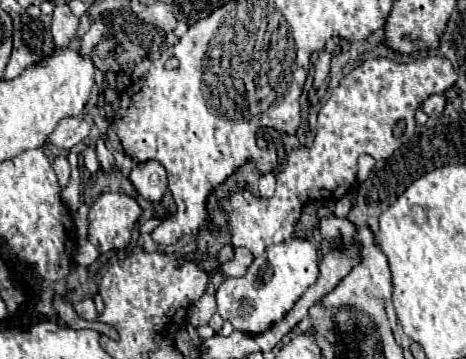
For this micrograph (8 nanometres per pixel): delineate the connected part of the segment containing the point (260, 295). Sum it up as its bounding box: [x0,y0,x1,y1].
[216,238,318,334]

